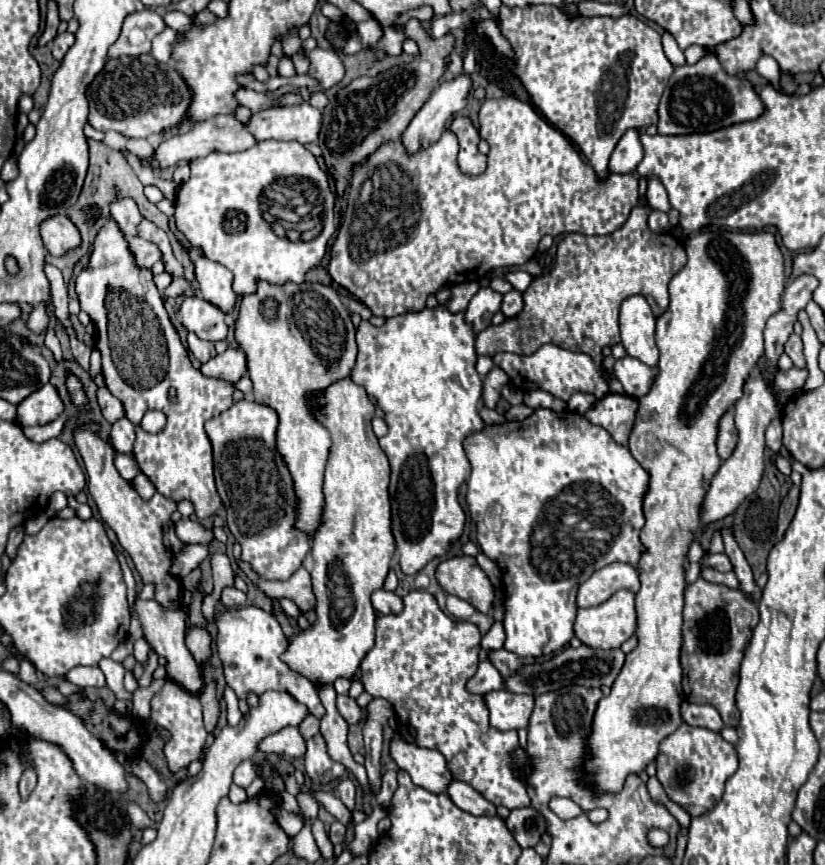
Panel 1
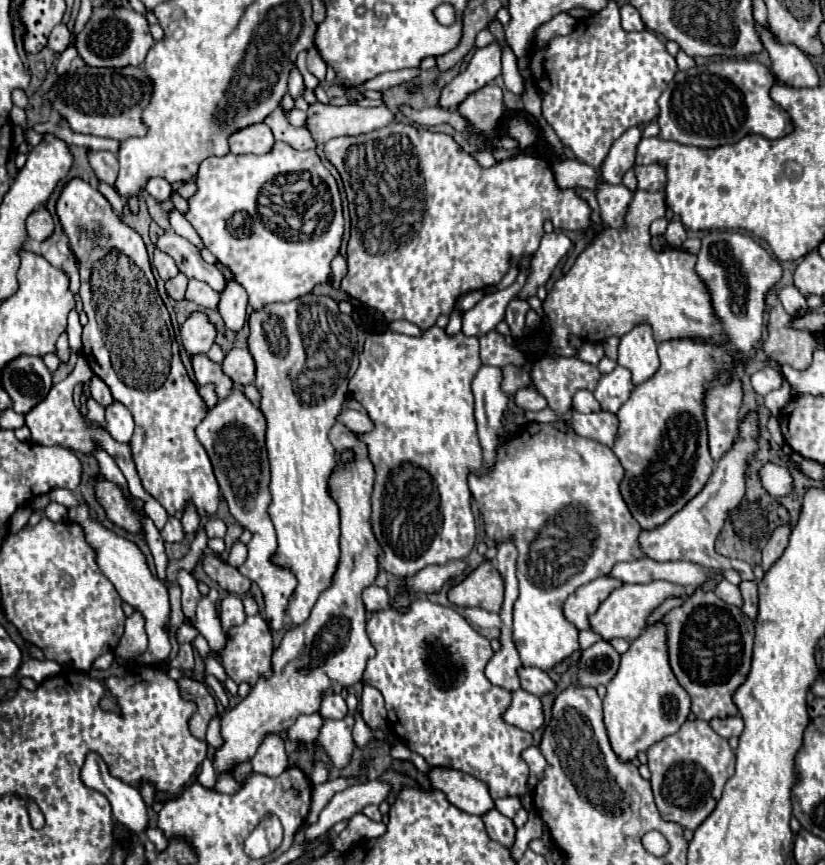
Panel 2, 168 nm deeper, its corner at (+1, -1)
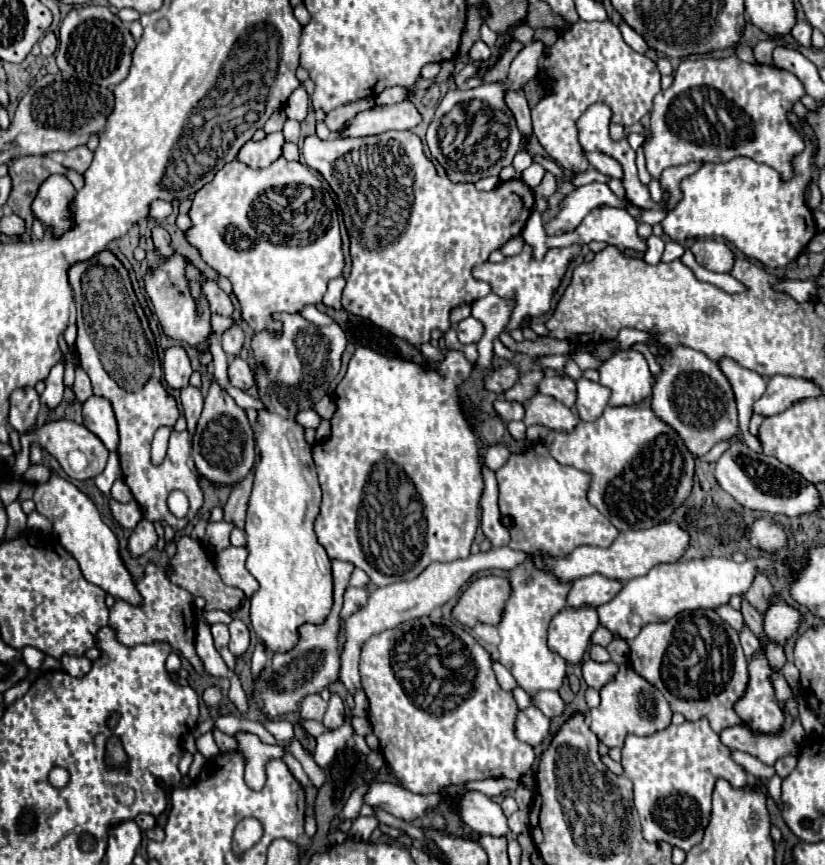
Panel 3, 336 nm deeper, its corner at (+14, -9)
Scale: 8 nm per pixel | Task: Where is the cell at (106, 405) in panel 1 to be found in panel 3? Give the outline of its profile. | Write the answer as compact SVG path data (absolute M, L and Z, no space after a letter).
M76 366L76 380L74 380L74 388L72 390L74 390L74 394L76 394L76 398L80 402L84 402L88 396L92 396L90 378L88 378L88 374L80 366Z

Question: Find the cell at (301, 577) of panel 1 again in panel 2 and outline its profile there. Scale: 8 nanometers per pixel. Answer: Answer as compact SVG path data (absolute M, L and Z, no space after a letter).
M235 542L233 548L231 548L231 554L229 554L229 560L227 560L227 562L229 562L231 566L239 568L245 560L247 560L247 548L245 548L245 544Z

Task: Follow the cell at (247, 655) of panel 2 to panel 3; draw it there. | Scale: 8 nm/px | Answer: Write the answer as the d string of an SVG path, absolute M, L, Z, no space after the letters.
M232 620L228 624L230 630L230 652L234 656L242 656L250 644L250 632L242 620Z

